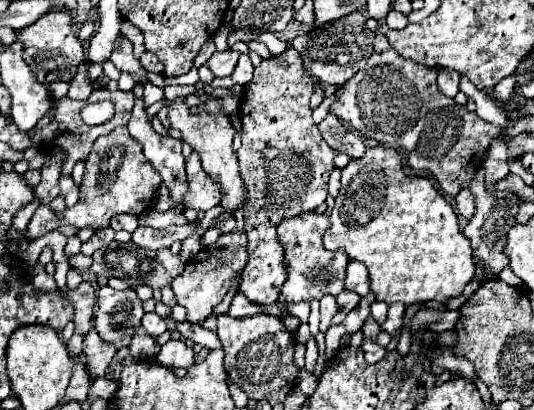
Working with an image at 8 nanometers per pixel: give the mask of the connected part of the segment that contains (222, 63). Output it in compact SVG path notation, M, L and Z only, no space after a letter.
M226 49L226 51L216 51L210 61L208 61L208 67L212 69L212 73L216 77L230 77L236 63L238 63L238 57L240 53L238 51L232 51L232 49Z

